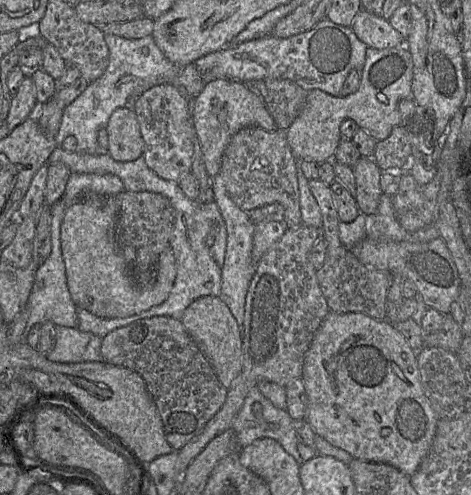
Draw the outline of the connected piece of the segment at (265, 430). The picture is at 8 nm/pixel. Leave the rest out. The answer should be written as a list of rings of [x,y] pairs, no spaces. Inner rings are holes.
[[[255,386],[248,392],[231,429],[240,448],[256,439],[272,438],[301,465],[303,460],[297,448],[299,441],[294,421],[286,409],[276,408]],[[256,402],[262,406],[262,419],[257,419],[253,413],[252,406]]]

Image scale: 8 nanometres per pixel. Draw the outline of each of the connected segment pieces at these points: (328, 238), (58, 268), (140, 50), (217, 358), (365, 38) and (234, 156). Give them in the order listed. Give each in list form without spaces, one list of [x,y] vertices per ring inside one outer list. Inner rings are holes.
[[[320,179],[309,180],[309,188],[316,199],[322,214],[322,238],[327,242],[323,266],[317,270],[317,279],[327,301],[330,312],[363,313],[376,320],[387,320],[386,297],[393,275],[388,271],[377,270],[361,263],[339,239],[339,217],[333,192],[330,186]]]
[[[62,200],[51,206],[51,244],[52,250],[49,257],[36,271],[32,291],[27,302],[28,320],[21,336],[21,343],[26,343],[28,333],[36,324],[51,321],[56,326],[78,328],[77,307],[74,304],[67,284],[66,267],[61,250],[61,224],[68,205]]]
[[[105,33],[109,48],[109,64],[101,77],[89,83],[87,88],[67,107],[64,108],[59,130],[55,137],[56,144],[61,146],[64,139],[73,135],[78,140],[76,152],[88,154],[108,153],[98,143],[98,132],[105,128],[112,113],[121,107],[130,105],[141,94],[161,83],[164,75],[175,77],[182,73],[186,66],[179,66],[165,57],[154,42],[152,36],[140,39],[127,39]]]
[[[220,297],[198,298],[186,308],[181,322],[211,364],[219,381],[229,389],[242,369],[242,337],[240,327],[227,305]]]
[[[361,9],[351,29],[368,47],[386,49],[404,46],[405,39],[382,15],[377,16]]]
[[[249,126],[238,131],[227,145],[220,170],[226,190],[234,203],[242,210],[250,212],[272,203],[281,204],[284,209],[284,223],[287,228],[298,228],[303,224],[300,210],[300,193],[297,178],[297,160],[286,139],[285,131],[266,131],[257,126]]]

